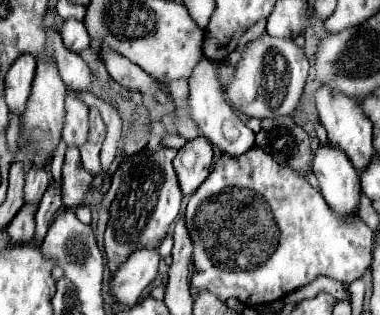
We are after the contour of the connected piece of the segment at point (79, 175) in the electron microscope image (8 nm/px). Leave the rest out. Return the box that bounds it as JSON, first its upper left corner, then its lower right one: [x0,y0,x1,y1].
[61,149,93,209]

